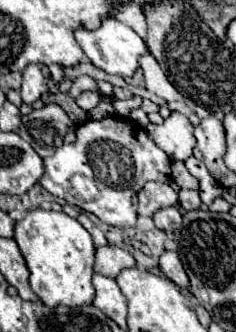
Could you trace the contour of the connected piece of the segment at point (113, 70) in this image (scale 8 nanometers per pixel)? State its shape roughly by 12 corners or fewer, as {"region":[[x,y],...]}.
{"region":[[116,19],[76,31],[86,57],[110,75],[132,77],[144,39]]}

